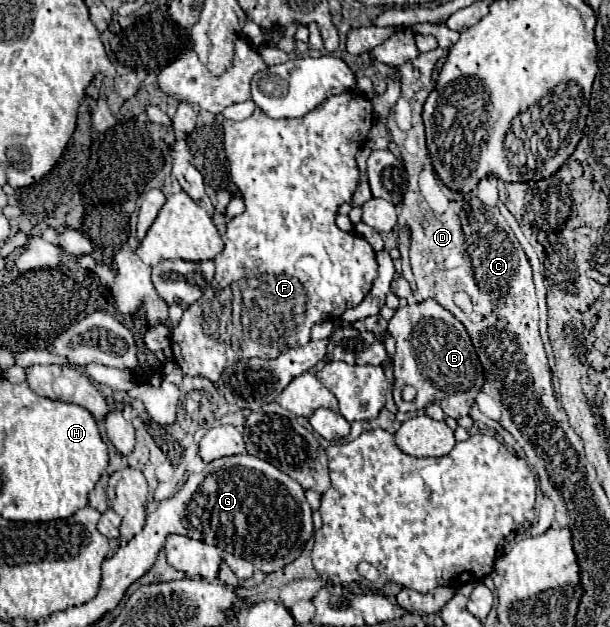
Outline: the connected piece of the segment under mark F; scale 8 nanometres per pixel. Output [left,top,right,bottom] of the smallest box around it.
[171,93,377,383]

